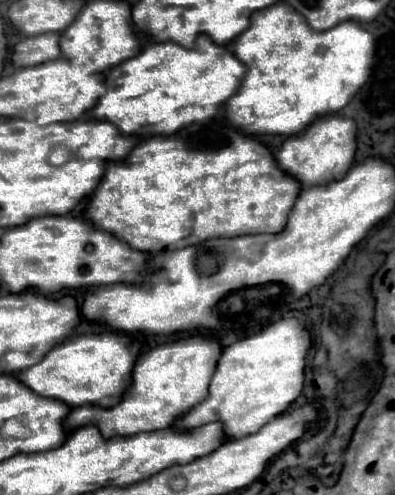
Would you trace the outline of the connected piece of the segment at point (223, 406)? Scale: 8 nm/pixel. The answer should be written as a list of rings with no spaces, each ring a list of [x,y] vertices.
[[[283,318],[259,334],[227,346],[211,378],[209,396],[187,414],[179,416],[173,428],[197,428],[197,424],[217,420],[225,424],[225,436],[229,436],[229,440],[259,432],[269,420],[273,420],[273,416],[285,412],[301,394],[309,344],[309,332],[295,318]]]

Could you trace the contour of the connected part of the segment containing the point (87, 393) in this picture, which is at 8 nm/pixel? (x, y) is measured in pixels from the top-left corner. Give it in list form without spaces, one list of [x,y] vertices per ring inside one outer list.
[[[119,332],[81,334],[69,337],[65,342],[57,344],[57,348],[51,348],[41,362],[33,364],[27,370],[21,370],[17,378],[23,384],[29,384],[29,388],[33,388],[33,392],[39,396],[61,400],[69,406],[113,406],[121,400],[129,384],[137,354],[139,342],[133,336]]]

